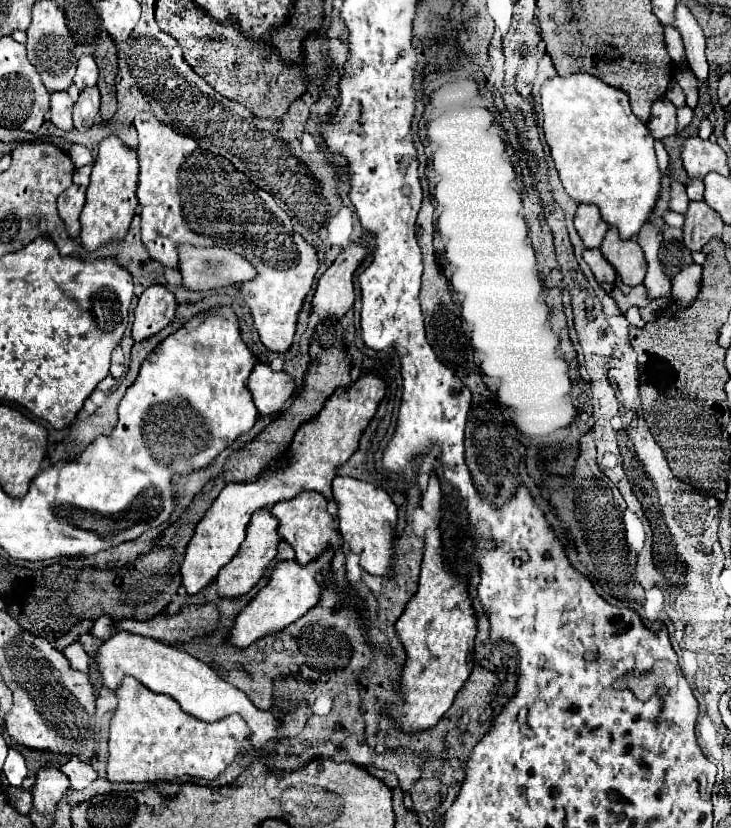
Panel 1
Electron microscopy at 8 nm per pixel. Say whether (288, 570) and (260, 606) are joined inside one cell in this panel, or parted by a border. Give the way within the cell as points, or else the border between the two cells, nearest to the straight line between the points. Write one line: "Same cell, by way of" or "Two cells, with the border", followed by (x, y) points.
Same cell, by way of (284, 595)

